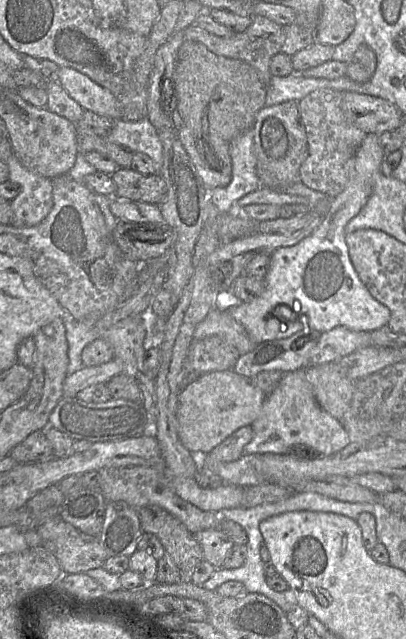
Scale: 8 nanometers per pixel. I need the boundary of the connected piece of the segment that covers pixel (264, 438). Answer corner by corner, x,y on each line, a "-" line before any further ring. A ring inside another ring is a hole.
304,369
284,374
274,390
266,396
260,414
251,426
253,437
245,445
243,454
286,454
300,450
301,454
317,459
334,454
351,442
341,423
319,406

